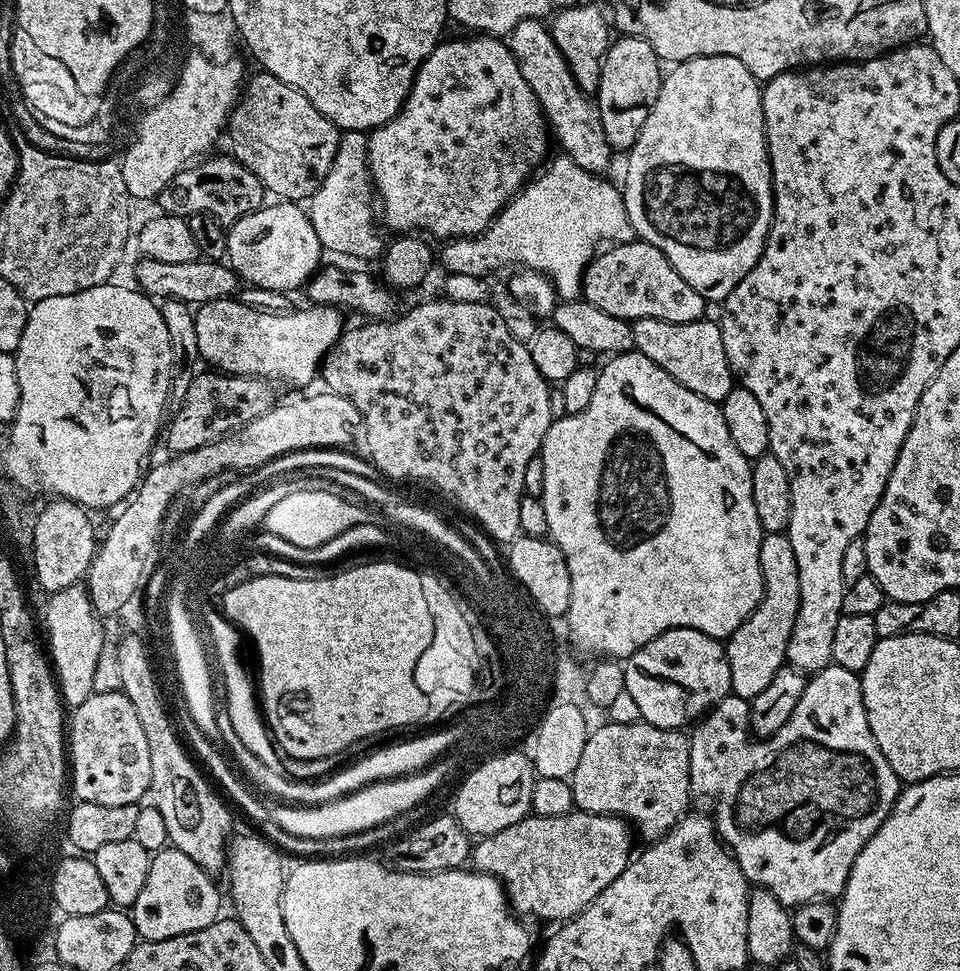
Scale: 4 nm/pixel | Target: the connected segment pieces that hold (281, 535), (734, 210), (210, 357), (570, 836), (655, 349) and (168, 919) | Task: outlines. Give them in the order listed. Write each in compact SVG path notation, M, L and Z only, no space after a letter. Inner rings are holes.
M304 491L296 492L278 501L267 512L262 524L278 539L305 552L321 547L332 538L336 538L338 534L356 525L373 523L376 517L371 512L374 513L367 507L357 508L328 492Z
M695 56L689 60L679 61L673 68L676 69L674 69L669 76L667 73L667 75L661 79L660 89L658 90L658 102L654 102L654 106L646 118L646 126L642 126L642 130L638 134L634 146L627 153L628 165L624 168L624 184L622 183L624 201L626 202L626 214L630 214L630 222L634 226L637 237L645 240L650 246L658 246L658 250L662 250L662 254L668 259L670 266L674 266L674 270L678 270L678 274L682 274L682 278L686 278L686 282L690 282L690 286L694 286L694 290L698 290L698 294L702 294L704 301L718 300L723 302L734 290L734 286L738 286L738 282L742 282L742 278L746 278L746 274L750 274L750 270L758 262L758 258L762 254L764 243L768 237L768 231L772 225L772 167L768 161L768 143L766 142L766 134L764 133L762 84L761 81L754 78L754 74L750 74L750 70L746 70L746 66L742 66L742 62L738 62L738 58L730 58L729 56Z
M239 299L215 300L199 305L196 312L196 348L205 360L205 365L234 376L262 376L265 380L284 384L308 384L317 379L324 355L336 345L346 323L341 309L323 306L307 306L297 312L263 312L248 304L239 304Z
M573 810L566 814L558 814L558 818L527 815L523 820L514 822L514 826L506 826L506 830L498 830L498 834L490 834L475 841L470 864L477 872L486 872L496 877L504 885L504 895L509 905L521 917L533 916L536 920L571 920L586 906L590 906L626 870L628 861L634 855L634 832L627 820L618 816L603 816L593 812Z
M642 318L631 321L632 347L646 354L650 362L662 366L686 390L694 390L707 400L724 400L734 387L732 367L726 358L724 329L714 320L694 322L662 322L658 318Z
M168 846L155 853L148 866L146 886L142 886L142 894L138 894L138 898L132 903L130 909L137 937L141 941L165 940L174 938L178 934L190 934L194 930L202 930L206 926L210 926L221 915L220 896L222 900L221 889L219 892L212 880L215 879L209 873L204 872L202 866L198 866L198 862L194 862L194 858L186 858L186 854L182 854L182 850Z

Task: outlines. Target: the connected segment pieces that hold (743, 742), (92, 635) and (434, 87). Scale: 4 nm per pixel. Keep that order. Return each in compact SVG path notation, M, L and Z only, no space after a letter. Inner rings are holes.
M833 663L815 673L802 690L802 698L798 698L798 706L794 706L794 714L790 714L786 726L782 726L782 730L778 730L772 736L756 742L760 744L748 744L748 736L750 737L748 705L749 701L730 694L726 698L722 698L722 702L713 706L707 715L691 729L693 732L690 732L688 745L690 746L692 796L696 798L705 796L706 799L716 803L710 809L711 815L714 817L716 833L720 835L720 841L738 862L749 885L770 890L770 894L774 894L774 898L778 898L778 902L782 902L789 910L795 908L797 904L805 904L811 900L839 897L844 891L848 875L858 854L866 846L866 842L870 842L872 835L880 829L882 822L886 822L902 787L902 782L894 774L894 770L890 770L890 762L886 762L882 750L878 750L878 742L874 742L874 734L870 734L870 722L866 718L860 677L857 673ZM732 772L748 772L748 777L740 784L739 778L732 776Z
M80 584L51 593L47 599L48 609L44 612L44 620L42 616L42 624L48 627L46 644L50 649L50 663L61 689L66 693L67 707L77 708L93 693L94 669L98 667L98 658L106 647L104 628L100 625L102 620L92 605L87 587Z
M468 34L465 40L441 39L413 77L412 88L409 89L408 97L404 99L404 105L401 106L398 115L390 118L390 122L386 122L380 128L371 129L368 138L368 170L379 207L380 204L384 207L384 220L393 228L393 233L429 232L424 234L429 237L437 236L440 242L460 240L463 236L476 236L479 232L484 232L492 224L492 219L508 205L513 196L533 179L534 173L545 163L549 155L548 140L550 144L550 129L545 121L544 112L534 98L530 86L526 86L526 78L522 78L507 43L491 34Z

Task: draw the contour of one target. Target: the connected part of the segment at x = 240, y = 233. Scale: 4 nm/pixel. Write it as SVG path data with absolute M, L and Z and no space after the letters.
M268 202L257 212L251 212L234 222L227 229L228 251L227 263L236 271L237 277L256 288L265 288L268 292L292 292L295 288L303 289L312 275L322 267L322 249L318 242L318 234L314 234L314 226L310 222L307 211L296 202Z

